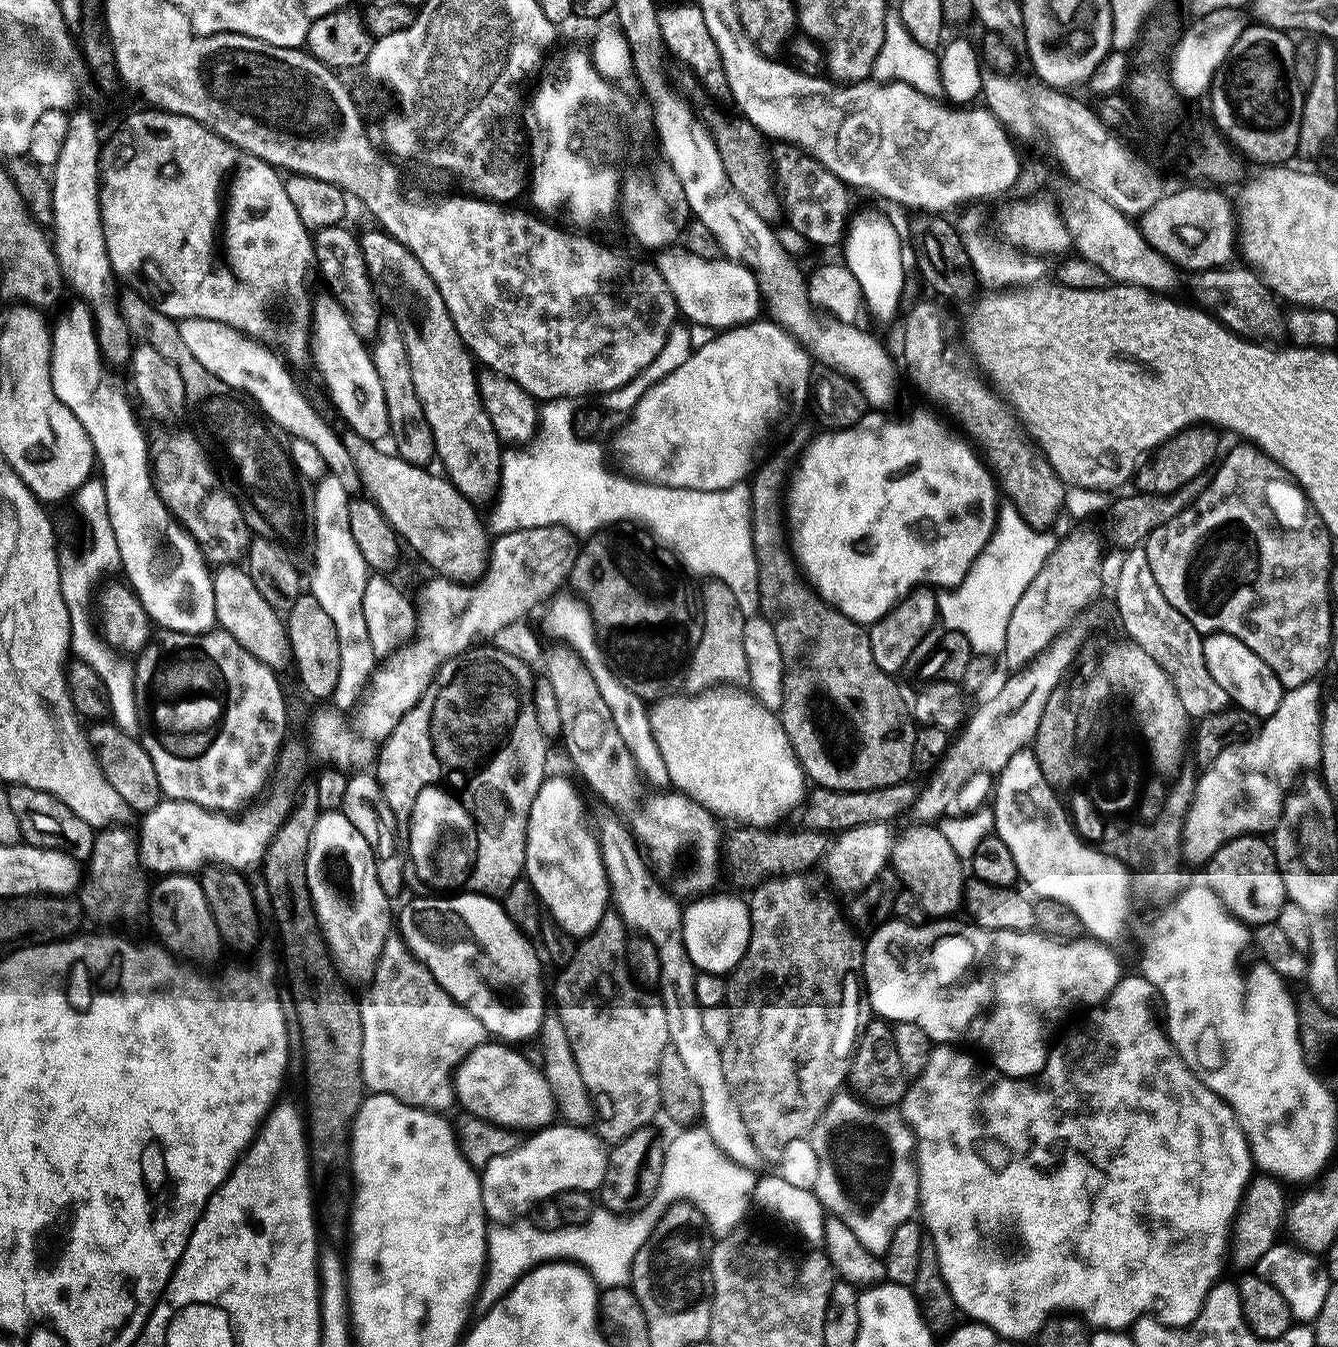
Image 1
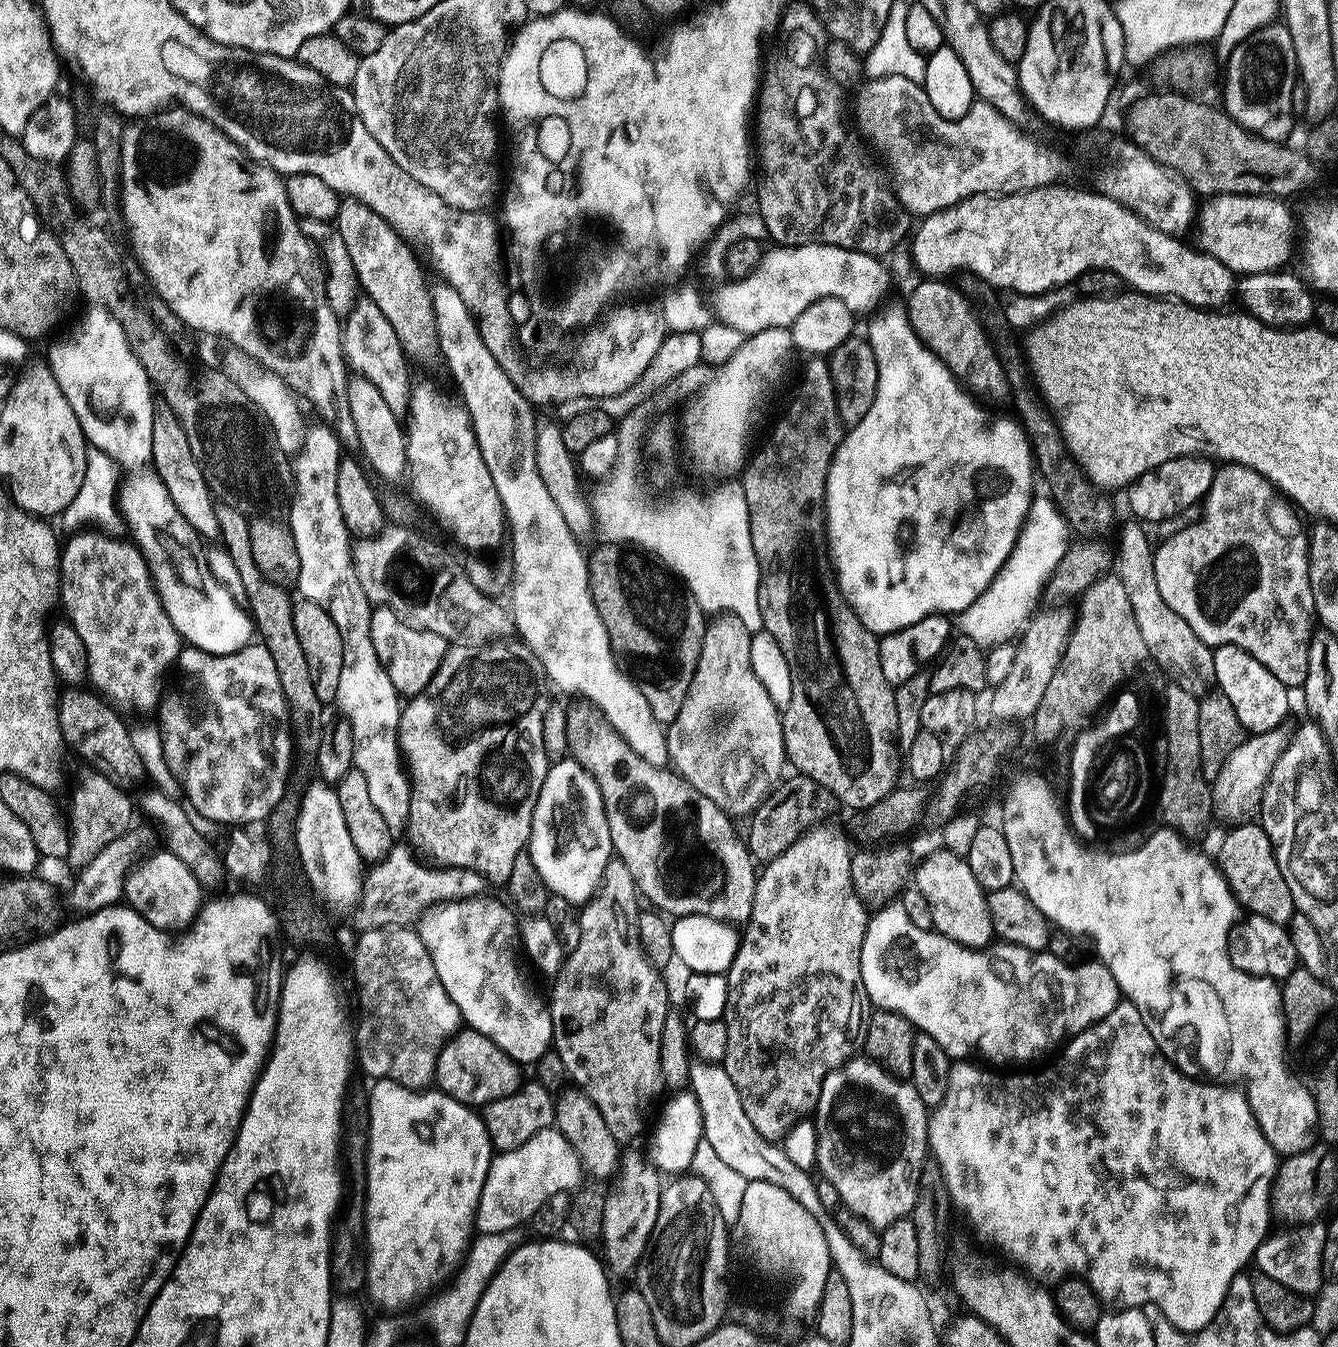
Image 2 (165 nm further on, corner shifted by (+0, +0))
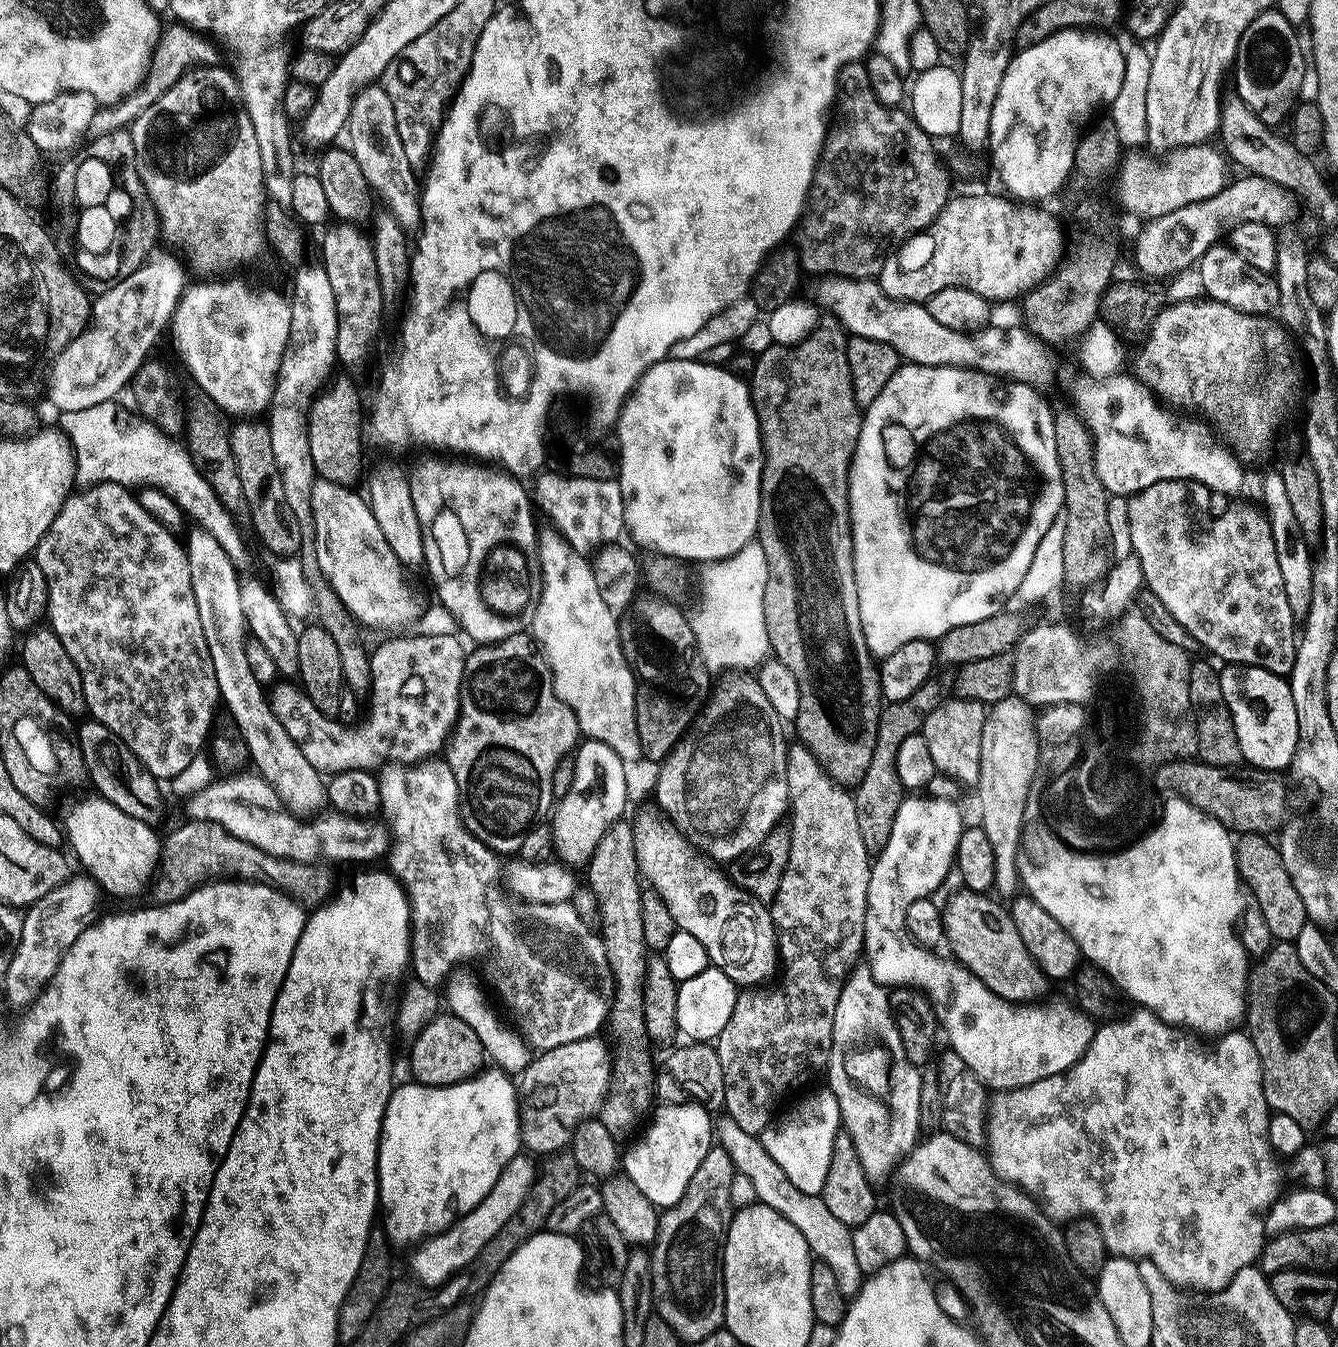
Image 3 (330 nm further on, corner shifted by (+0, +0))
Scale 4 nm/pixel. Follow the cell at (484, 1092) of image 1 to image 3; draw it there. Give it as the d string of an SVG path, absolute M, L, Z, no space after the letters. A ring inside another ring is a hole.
M451 1014L437 1015L411 1044L413 1044L411 1079L418 1084L433 1084L435 1088L461 1084L464 1080L471 1080L486 1064L486 1053L478 1034L474 1034L474 1030L470 1030L470 1026L462 1022L462 1018Z

